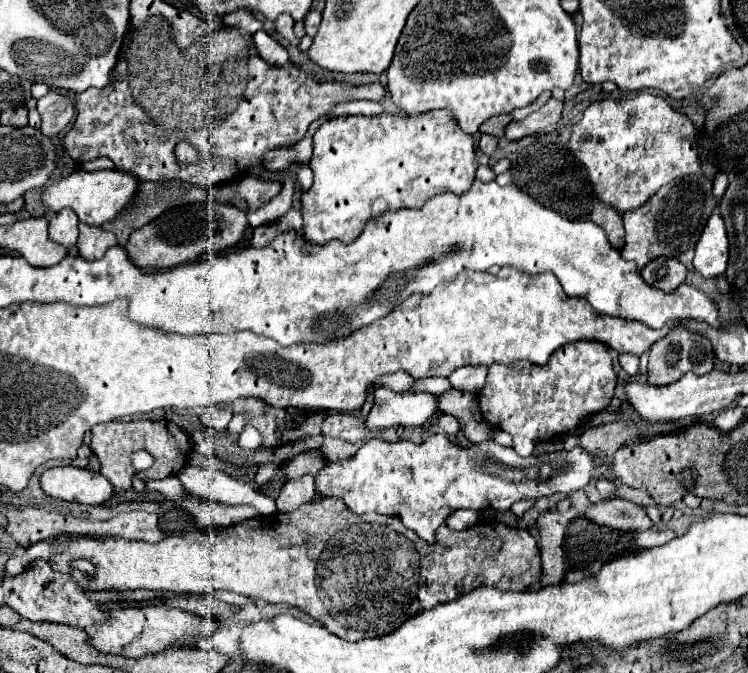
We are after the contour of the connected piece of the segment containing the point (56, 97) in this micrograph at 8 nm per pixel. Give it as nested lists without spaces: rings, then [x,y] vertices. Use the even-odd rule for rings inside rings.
[[[49,90],[37,102],[37,110],[41,114],[41,132],[47,136],[57,136],[73,118],[73,104],[67,96]]]

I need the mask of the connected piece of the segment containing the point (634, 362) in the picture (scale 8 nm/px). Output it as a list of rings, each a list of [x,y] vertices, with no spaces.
[[[621,354],[619,356],[619,364],[621,364],[621,368],[629,376],[635,376],[637,374],[637,366],[639,366],[639,358],[637,356],[631,356],[631,354]]]

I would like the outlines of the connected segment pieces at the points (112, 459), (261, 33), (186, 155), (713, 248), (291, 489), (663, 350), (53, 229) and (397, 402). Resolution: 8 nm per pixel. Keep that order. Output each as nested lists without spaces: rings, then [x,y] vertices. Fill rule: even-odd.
[[[133,420],[133,422],[115,422],[115,424],[105,424],[105,426],[95,426],[91,430],[93,438],[91,438],[91,450],[97,456],[101,470],[99,474],[103,474],[111,484],[113,490],[127,490],[131,488],[133,480],[161,480],[167,476],[175,476],[183,470],[183,466],[189,460],[189,452],[193,450],[189,432],[185,432],[183,428],[179,428],[177,424],[169,422],[169,420],[159,420],[159,422],[151,422],[151,420]],[[135,450],[147,450],[153,454],[155,464],[149,470],[149,474],[137,474],[133,472],[131,466],[131,454]]]
[[[257,30],[253,34],[253,42],[255,42],[255,48],[259,52],[259,56],[273,64],[273,66],[283,66],[285,62],[289,62],[289,56],[287,56],[287,50],[283,46],[279,46],[265,30]]]
[[[179,142],[179,144],[177,144],[177,148],[175,148],[175,156],[177,156],[177,160],[179,160],[179,162],[199,160],[199,154],[197,154],[193,148],[189,148],[189,144],[187,144],[187,142]]]
[[[713,212],[695,248],[693,266],[703,278],[721,276],[729,260],[729,240],[719,212]]]
[[[303,476],[301,480],[289,480],[279,496],[277,496],[277,510],[279,512],[293,512],[301,508],[303,504],[309,504],[315,496],[315,486],[313,486],[313,476]]]
[[[673,330],[669,336],[665,336],[663,340],[655,342],[649,350],[649,364],[647,364],[647,384],[651,386],[665,386],[665,384],[673,384],[677,380],[683,378],[683,374],[687,372],[695,372],[695,374],[705,374],[713,370],[713,352],[711,352],[711,342],[703,336],[697,336],[689,330]]]
[[[59,212],[59,216],[53,216],[49,220],[49,238],[55,242],[55,244],[61,244],[65,246],[67,250],[73,250],[75,244],[77,244],[77,216],[73,212]]]
[[[385,388],[373,390],[373,408],[365,418],[367,430],[421,426],[439,412],[433,394],[395,394]]]

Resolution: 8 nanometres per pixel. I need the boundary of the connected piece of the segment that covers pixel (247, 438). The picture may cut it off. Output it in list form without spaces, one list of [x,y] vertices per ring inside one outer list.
[[[247,426],[241,434],[239,434],[239,440],[237,440],[237,446],[251,452],[251,450],[259,450],[263,446],[263,438],[261,434],[253,428],[253,426]]]

